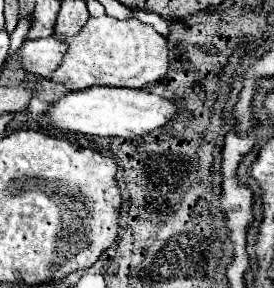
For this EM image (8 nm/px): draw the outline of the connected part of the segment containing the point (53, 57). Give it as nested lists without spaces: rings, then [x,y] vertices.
[[[48,36],[26,42],[18,50],[18,54],[22,56],[24,70],[50,78],[50,74],[62,64],[62,58],[66,54],[66,44],[54,36]]]

